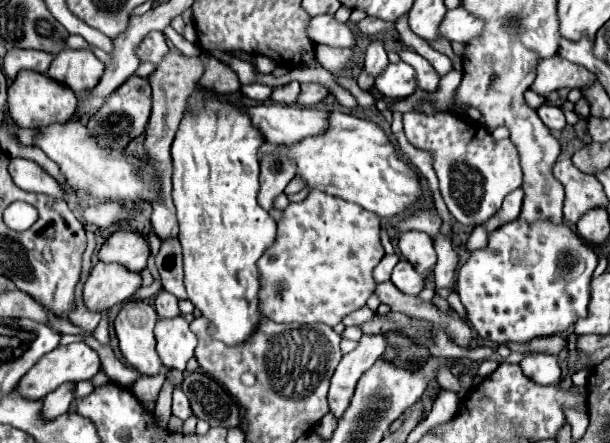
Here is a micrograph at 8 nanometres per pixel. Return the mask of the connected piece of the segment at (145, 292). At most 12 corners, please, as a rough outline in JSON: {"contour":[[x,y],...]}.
{"contour":[[159,280],[142,286],[127,302],[153,298],[162,285]]}

